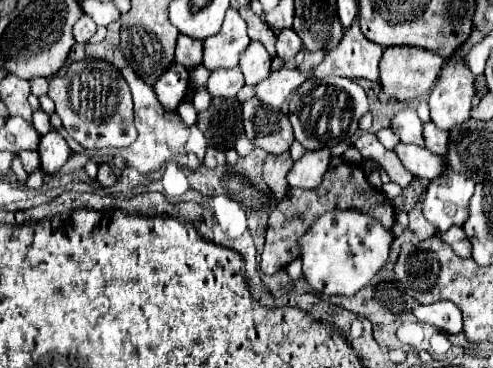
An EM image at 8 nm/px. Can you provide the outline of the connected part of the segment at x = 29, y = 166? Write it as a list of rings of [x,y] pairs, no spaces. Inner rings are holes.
[[[25,150],[25,152],[19,152],[19,158],[21,158],[21,162],[23,162],[23,166],[25,166],[25,170],[31,174],[31,172],[35,172],[35,170],[39,170],[39,152],[37,150]]]

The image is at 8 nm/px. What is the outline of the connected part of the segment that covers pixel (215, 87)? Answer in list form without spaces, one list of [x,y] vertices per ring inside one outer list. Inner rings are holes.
[[[239,66],[231,70],[213,70],[207,82],[207,90],[211,96],[223,96],[233,98],[243,88],[243,72]]]

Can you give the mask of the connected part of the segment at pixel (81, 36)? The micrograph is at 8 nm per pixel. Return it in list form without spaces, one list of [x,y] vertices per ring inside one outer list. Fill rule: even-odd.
[[[83,14],[83,16],[77,20],[77,24],[73,26],[75,40],[81,42],[81,44],[87,44],[87,40],[95,34],[95,30],[97,30],[97,26],[95,26],[95,22],[93,22],[87,14]]]

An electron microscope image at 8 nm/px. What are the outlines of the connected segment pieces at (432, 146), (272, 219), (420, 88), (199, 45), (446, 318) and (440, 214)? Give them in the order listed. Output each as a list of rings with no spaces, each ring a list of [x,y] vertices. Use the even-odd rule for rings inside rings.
[[[433,122],[425,124],[425,146],[433,152],[433,154],[445,154],[447,152],[447,144],[449,144],[449,130],[441,130],[437,128]]]
[[[341,164],[337,168],[331,168],[319,188],[315,190],[303,190],[303,188],[289,188],[287,196],[275,206],[275,210],[269,216],[269,228],[267,228],[267,240],[261,254],[261,270],[265,274],[275,274],[277,270],[285,268],[291,260],[299,258],[299,238],[313,226],[313,222],[325,214],[333,212],[337,208],[355,208],[361,212],[367,212],[369,216],[377,218],[387,230],[395,224],[395,210],[391,200],[373,188],[369,180],[365,182],[365,176],[361,172],[359,164]],[[359,168],[359,172],[355,172]]]
[[[411,46],[387,48],[381,58],[381,86],[387,96],[393,96],[403,102],[423,98],[435,86],[443,62],[445,60],[439,54],[423,48],[411,48]]]
[[[179,36],[177,50],[175,50],[175,64],[183,64],[185,68],[199,66],[203,56],[203,40],[191,36]]]
[[[437,300],[433,304],[415,304],[413,314],[421,322],[433,324],[447,334],[459,334],[463,330],[461,310],[451,300]]]
[[[443,156],[443,174],[437,180],[431,180],[425,190],[423,216],[437,228],[449,230],[451,226],[461,226],[469,218],[469,200],[473,196],[475,182],[457,174],[447,166]]]

